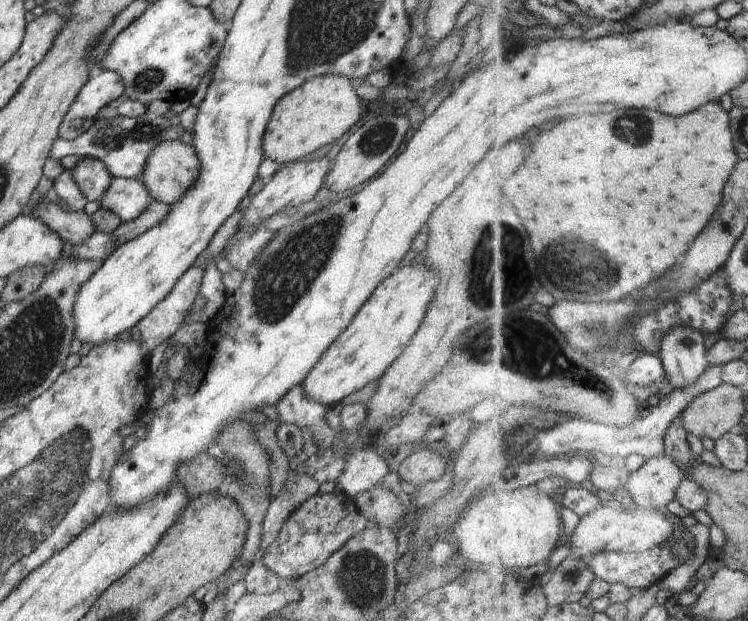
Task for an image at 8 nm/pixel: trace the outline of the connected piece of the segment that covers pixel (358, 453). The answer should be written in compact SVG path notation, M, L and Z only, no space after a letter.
M348 446L346 468L336 480L335 488L351 497L374 488L388 473L388 464L374 447L356 450Z

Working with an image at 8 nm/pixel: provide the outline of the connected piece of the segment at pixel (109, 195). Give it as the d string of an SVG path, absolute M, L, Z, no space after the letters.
M113 177L110 188L99 204L100 207L114 212L122 222L130 222L140 216L152 200L141 179Z

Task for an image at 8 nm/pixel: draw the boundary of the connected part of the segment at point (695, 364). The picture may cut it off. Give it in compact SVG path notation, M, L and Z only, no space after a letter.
M685 326L674 328L664 337L662 352L659 355L665 362L668 381L674 384L676 389L688 388L690 384L696 384L702 378L702 374L706 374L706 370L710 368L707 358L708 350L704 349L704 346L706 346L704 339L703 332Z

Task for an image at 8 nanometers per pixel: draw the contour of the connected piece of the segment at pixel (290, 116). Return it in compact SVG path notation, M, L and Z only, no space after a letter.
M321 76L308 80L278 99L263 136L263 153L281 164L293 163L299 158L332 144L351 132L360 120L361 102L346 76Z

